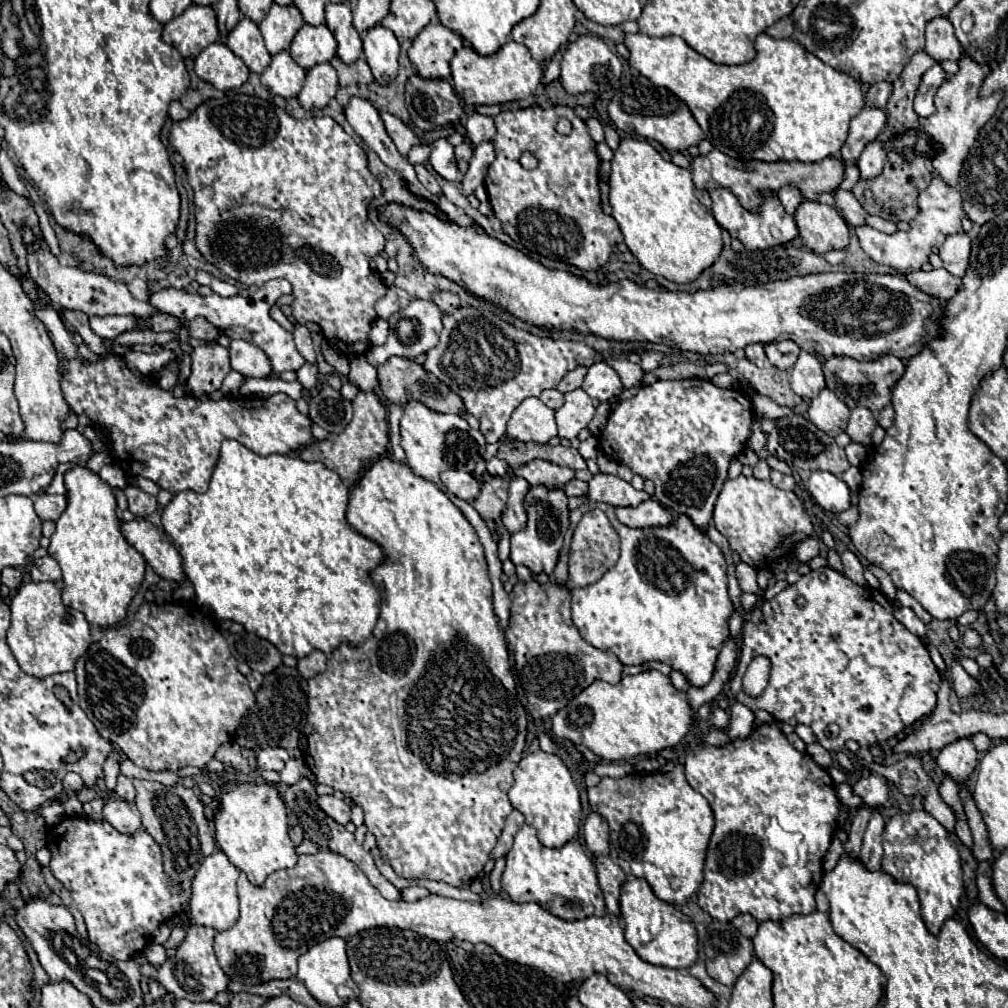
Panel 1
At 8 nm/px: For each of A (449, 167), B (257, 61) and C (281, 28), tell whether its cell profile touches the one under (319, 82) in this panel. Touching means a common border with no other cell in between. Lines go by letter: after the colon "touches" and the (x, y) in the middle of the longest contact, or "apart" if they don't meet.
A: apart
B: apart
C: apart

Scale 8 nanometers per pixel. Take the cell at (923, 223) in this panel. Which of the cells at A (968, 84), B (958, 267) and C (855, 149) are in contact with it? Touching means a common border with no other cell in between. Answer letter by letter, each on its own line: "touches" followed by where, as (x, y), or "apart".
A: touches (944, 179)
B: touches (951, 234)
C: apart

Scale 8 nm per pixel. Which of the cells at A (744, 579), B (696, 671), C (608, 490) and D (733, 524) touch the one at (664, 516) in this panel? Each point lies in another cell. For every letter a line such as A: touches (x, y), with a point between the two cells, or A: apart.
A: apart
B: touches (638, 527)
C: touches (633, 506)
D: apart

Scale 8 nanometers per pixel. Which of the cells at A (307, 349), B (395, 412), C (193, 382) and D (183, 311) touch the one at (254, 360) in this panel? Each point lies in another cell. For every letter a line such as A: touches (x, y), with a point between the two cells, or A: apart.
A: apart
B: apart
C: touches (229, 359)
D: touches (258, 348)

